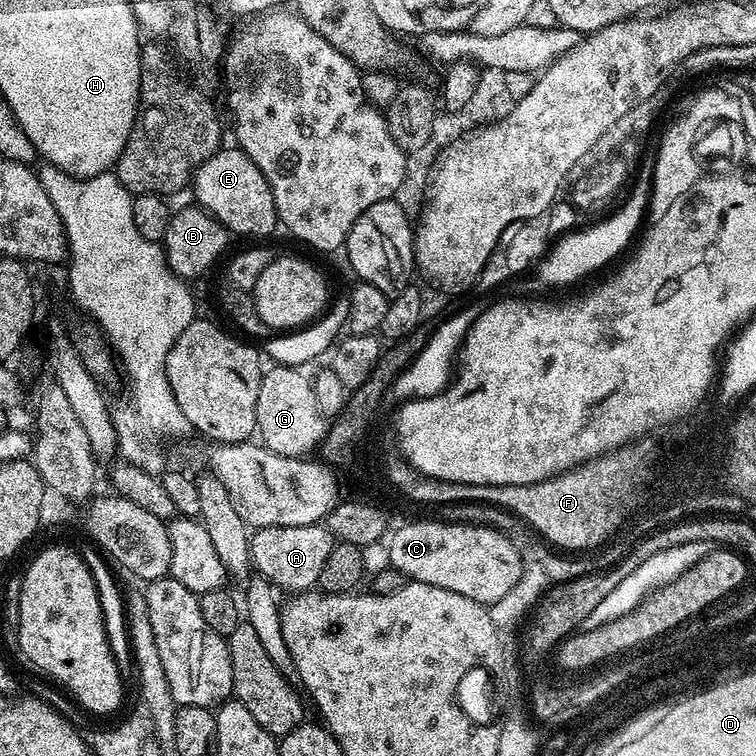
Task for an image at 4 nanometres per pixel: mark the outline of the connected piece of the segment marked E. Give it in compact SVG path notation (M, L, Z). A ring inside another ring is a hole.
M221 147L206 162L202 162L197 168L195 176L190 181L191 191L196 191L195 203L210 213L220 224L223 224L229 233L240 236L268 236L275 228L278 228L278 217L274 206L274 194L255 162L244 153L240 147Z

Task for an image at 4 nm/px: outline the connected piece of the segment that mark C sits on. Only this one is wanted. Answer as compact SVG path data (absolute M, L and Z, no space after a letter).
M416 520L394 532L386 540L390 550L390 565L409 581L417 580L430 586L461 592L466 594L466 598L474 598L485 606L495 603L516 584L516 563L520 560L520 552L514 545L508 544L503 531L492 535L476 522L447 524L444 520Z

